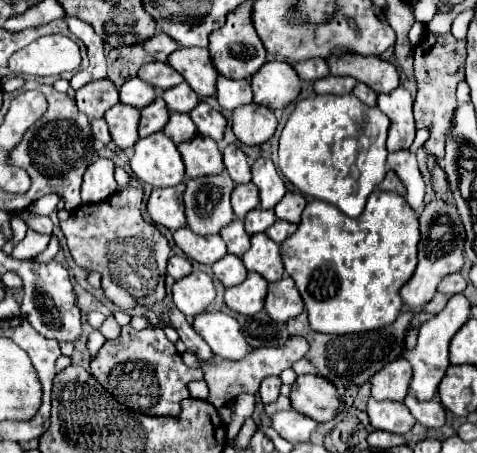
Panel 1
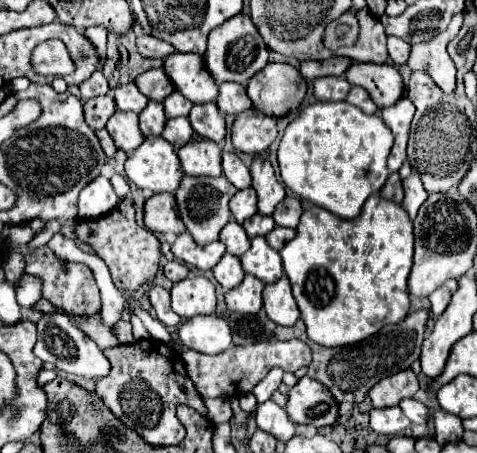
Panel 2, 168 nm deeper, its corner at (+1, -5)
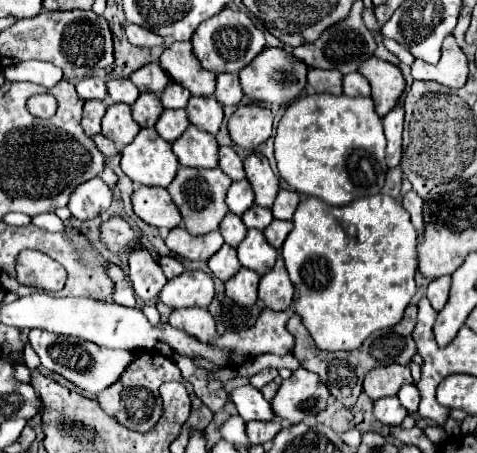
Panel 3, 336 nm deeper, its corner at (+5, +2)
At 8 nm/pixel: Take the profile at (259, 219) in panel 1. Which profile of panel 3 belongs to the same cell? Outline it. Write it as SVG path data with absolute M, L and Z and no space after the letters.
M253 204L253 206L241 216L241 220L243 220L243 224L245 224L247 228L265 230L265 228L271 224L271 220L273 220L273 216L271 216L271 208L263 208L263 206Z

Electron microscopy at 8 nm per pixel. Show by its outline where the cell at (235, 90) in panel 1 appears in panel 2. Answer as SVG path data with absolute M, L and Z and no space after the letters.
M221 83L219 85L219 97L217 97L217 107L221 113L241 113L245 109L251 109L253 103L245 93L245 85L241 83Z

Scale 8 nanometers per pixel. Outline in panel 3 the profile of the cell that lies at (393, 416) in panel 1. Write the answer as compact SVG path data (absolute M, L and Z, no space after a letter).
M389 396L389 398L381 398L375 402L375 418L381 420L383 424L387 426L395 426L395 424L401 424L403 418L407 416L407 410L399 404L399 400L395 396Z

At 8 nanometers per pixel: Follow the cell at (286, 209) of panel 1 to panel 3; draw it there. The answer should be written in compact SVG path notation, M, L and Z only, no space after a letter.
M281 190L279 196L275 198L275 204L271 206L273 216L277 220L291 220L297 204L299 204L299 194L295 190Z

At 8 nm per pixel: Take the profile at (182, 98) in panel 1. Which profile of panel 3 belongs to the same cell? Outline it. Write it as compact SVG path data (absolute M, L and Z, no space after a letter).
M171 82L171 84L167 84L167 88L163 90L161 104L163 104L163 108L185 108L189 96L191 96L191 94L189 94L181 84Z

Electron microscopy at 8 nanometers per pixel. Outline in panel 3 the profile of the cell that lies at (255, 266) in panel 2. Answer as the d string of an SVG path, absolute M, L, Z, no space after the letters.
M247 230L247 236L237 246L237 258L241 266L255 270L259 276L263 276L273 268L277 260L277 250L267 244L261 230Z

